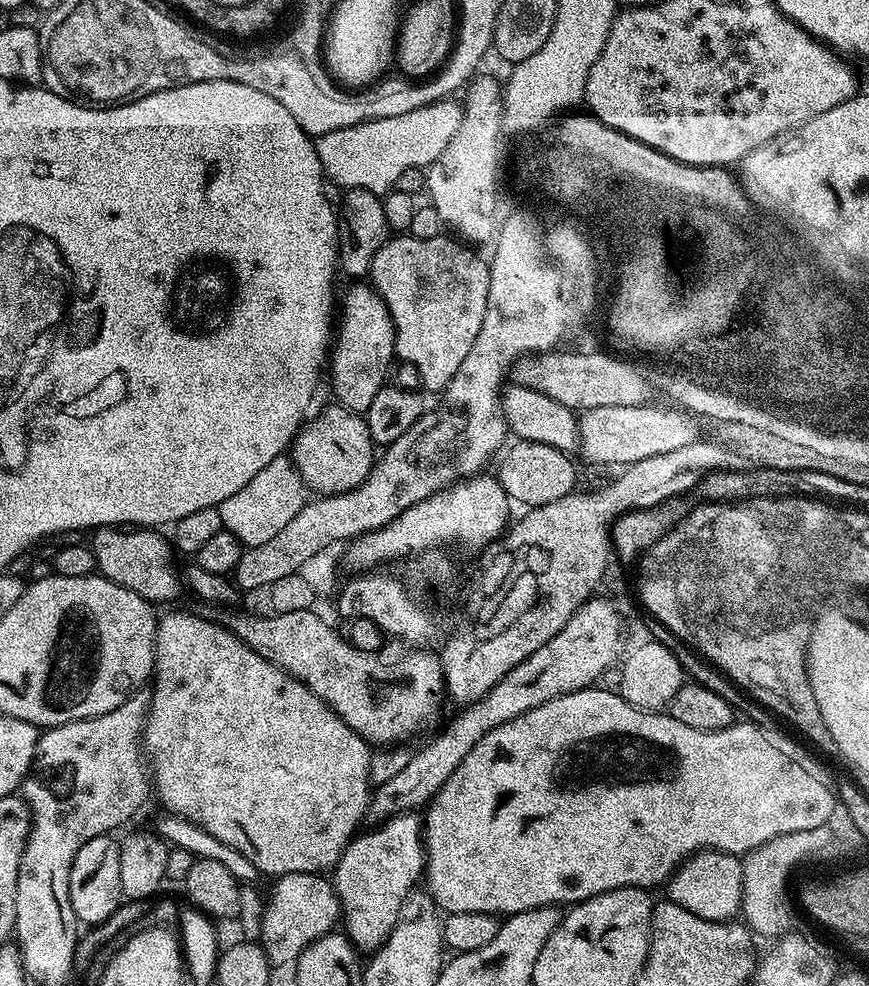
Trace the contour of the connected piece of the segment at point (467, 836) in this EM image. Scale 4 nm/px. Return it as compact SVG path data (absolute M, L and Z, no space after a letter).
M593 686L584 688L581 692L571 692L565 696L559 696L550 702L546 702L542 706L538 706L534 710L530 710L526 714L522 714L518 718L514 718L510 722L506 722L502 726L498 726L494 730L486 732L484 737L472 747L470 754L466 754L466 758L462 758L458 770L454 770L454 774L450 774L450 778L445 782L443 788L432 797L426 808L428 813L423 813L422 816L422 843L426 849L426 880L428 876L428 889L426 889L426 892L431 899L436 901L437 905L439 905L445 913L477 912L480 916L507 918L519 912L526 912L528 910L534 910L535 908L571 906L580 903L582 900L589 900L592 896L597 896L598 894L609 892L610 890L618 890L619 888L643 888L645 890L652 890L655 884L661 883L660 885L663 885L665 881L685 863L685 861L695 856L696 853L701 850L747 854L779 836L794 834L798 830L823 828L829 823L827 820L831 818L832 811L837 811L837 793L834 791L832 784L830 786L824 781L824 776L820 773L819 766L812 761L812 756L803 748L803 746L805 747L803 743L800 743L801 745L795 744L790 737L783 736L780 732L771 732L771 727L761 726L751 722L733 722L729 728L723 728L717 732L694 730L690 726L682 726L682 722L678 722L663 711L644 711L640 708L635 708L615 691L607 692L606 689L600 687L601 686Z

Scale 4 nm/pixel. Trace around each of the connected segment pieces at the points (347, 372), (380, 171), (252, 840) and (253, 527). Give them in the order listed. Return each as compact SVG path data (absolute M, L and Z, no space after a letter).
M369 285L365 286L354 286L352 287L346 294L344 298L344 308L342 310L342 320L338 322L338 328L340 324L340 332L338 334L338 342L333 345L331 354L330 354L330 368L332 364L332 390L335 394L335 396L338 398L337 403L344 407L351 412L358 413L360 415L364 415L369 406L370 403L373 402L374 394L378 392L380 388L384 386L385 380L384 376L388 370L388 366L391 362L391 360L394 360L395 357L395 336L393 334L393 324L392 319L388 316L388 308L385 306L384 301L381 299L379 295L377 295L374 288L370 287Z
M445 98L434 104L418 106L418 110L410 110L410 114L398 114L398 118L378 116L361 120L354 126L346 126L319 137L315 141L316 154L325 177L331 183L333 180L340 190L365 188L375 196L383 197L399 185L396 183L411 168L424 170L436 161L459 129L463 114L459 99Z
M172 612L169 616L161 615L156 625L156 662L154 665L154 684L156 686L150 690L150 703L148 705L148 718L144 725L144 735L142 737L142 748L146 753L147 763L154 779L154 796L165 804L167 811L174 816L181 816L190 822L194 822L198 826L202 826L202 830L206 830L206 834L214 834L214 838L218 838L218 842L226 842L226 846L234 846L234 850L238 850L238 854L246 854L246 858L250 858L250 862L256 867L257 873L264 872L271 878L279 878L286 874L302 874L303 872L323 873L323 868L331 869L340 860L340 856L344 853L344 847L357 835L356 827L360 824L360 819L365 819L370 803L370 785L368 782L368 771L370 770L370 758L372 752L367 740L363 740L350 726L344 724L342 718L338 718L338 714L326 702L322 702L322 698L318 698L311 692L305 684L298 682L289 672L284 672L278 666L274 666L270 662L266 662L266 658L262 658L262 654L258 654L254 650L250 650L250 646L246 646L235 636L234 633L228 631L223 623L214 624L210 620L202 620L198 616L190 616L186 612Z
M285 454L274 458L242 490L226 498L225 502L217 505L217 508L225 531L238 537L241 545L252 547L274 538L278 531L282 530L282 527L298 514L307 496L304 480L298 474L291 457Z

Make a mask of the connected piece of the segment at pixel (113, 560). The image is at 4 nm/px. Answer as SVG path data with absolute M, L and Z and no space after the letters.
M104 525L95 529L91 533L91 540L88 541L97 571L116 585L122 585L124 589L138 594L151 604L170 601L172 596L179 594L180 584L182 588L181 573L179 576L172 565L171 545L165 537L163 539L156 532L159 531L150 528L124 531L116 526Z

